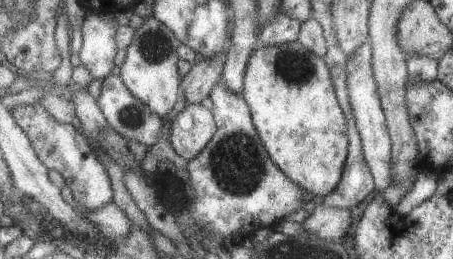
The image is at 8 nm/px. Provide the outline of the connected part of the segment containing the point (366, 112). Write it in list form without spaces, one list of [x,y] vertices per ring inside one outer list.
[[[371,41],[363,44],[353,55],[348,57],[347,71],[350,100],[361,134],[363,151],[370,165],[372,174],[374,175],[377,190],[382,192],[384,188],[388,188],[390,184],[393,184],[393,174],[391,170],[393,142],[379,93],[379,84],[375,77],[373,67],[373,43]]]

